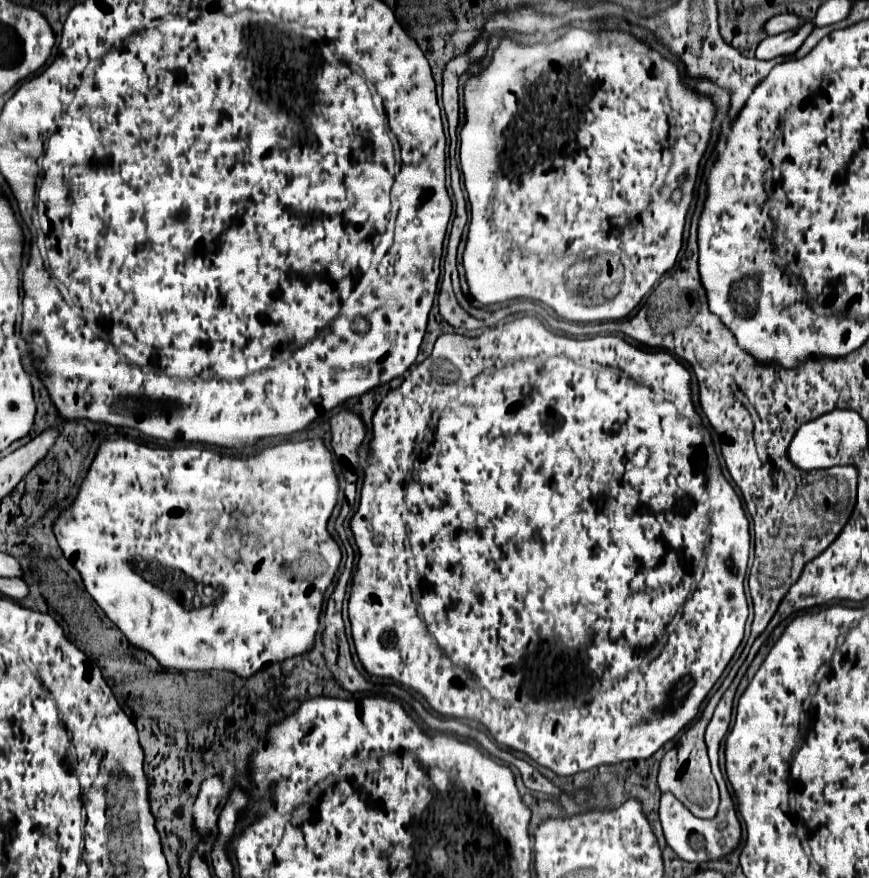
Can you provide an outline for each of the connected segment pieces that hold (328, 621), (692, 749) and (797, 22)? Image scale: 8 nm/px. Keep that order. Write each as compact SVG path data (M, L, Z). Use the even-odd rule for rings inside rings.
M346 487L344 491L345 500L343 503L343 507L340 511L340 514L335 522L335 529L343 543L344 548L346 549L347 559L345 562L345 567L343 569L342 575L338 578L336 583L333 596L329 598L326 604L326 609L324 613L325 617L325 628L323 628L323 634L321 634L321 640L323 640L323 646L325 646L325 652L323 652L323 658L325 658L325 664L327 664L327 668L329 668L329 672L333 674L333 678L335 678L335 682L343 688L343 690L347 690L347 692L351 692L351 694L355 694L355 692L371 692L373 690L373 686L371 686L371 682L367 682L361 674L359 674L359 670L355 668L355 664L353 664L353 660L351 660L351 652L349 652L349 644L347 644L347 638L345 638L345 626L343 618L341 618L341 604L345 599L346 589L348 584L351 582L352 571L353 571L353 561L354 561L354 551L348 540L346 529L344 527L344 521L352 510L355 498L357 496L356 487Z
M703 712L701 718L681 734L677 746L669 750L665 758L661 760L657 782L659 782L661 792L673 792L697 818L711 820L717 816L717 810L719 810L719 788L711 774L707 746L703 740L707 724L709 724L709 714Z
M777 14L773 18L769 18L763 26L763 30L767 32L767 36L773 36L773 34L781 34L781 32L787 32L791 28L797 28L801 26L805 20L801 20L799 16L795 14Z

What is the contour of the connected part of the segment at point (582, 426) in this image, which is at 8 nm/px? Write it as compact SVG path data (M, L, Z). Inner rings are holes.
M519 316L509 322L497 324L493 328L487 328L481 336L469 338L463 334L443 334L437 338L433 354L415 366L409 376L403 380L403 384L395 390L391 390L381 404L377 406L372 418L372 440L369 444L369 458L365 462L365 476L363 476L363 488L361 488L361 498L359 498L359 508L355 516L349 522L349 528L353 532L353 538L359 546L361 558L353 576L353 586L351 586L351 596L349 596L349 620L351 620L351 634L353 642L357 648L357 656L363 664L363 668L377 678L391 678L397 684L403 684L407 688L413 688L419 692L429 706L445 716L445 718L465 718L465 720L475 720L483 724L491 736L495 738L497 744L507 746L511 750L527 754L531 760L537 764L553 770L557 776L571 776L575 772L585 772L601 764L617 764L625 760L641 760L653 756L665 742L669 742L677 732L681 732L699 712L701 702L713 688L713 684L719 680L723 674L725 666L733 658L737 646L743 640L743 630L745 630L745 620L748 618L748 603L746 594L743 592L743 580L745 580L751 536L749 532L749 520L743 512L741 500L735 494L733 486L725 476L721 474L721 466L709 431L703 426L701 416L697 414L691 398L691 374L689 370L675 360L669 352L653 352L653 350L643 350L637 348L629 342L625 342L619 336L593 336L593 338L573 338L573 336L563 336L547 330L543 322L535 316ZM705 560L705 570L703 576L699 578L699 586L693 590L695 570L697 566Z

